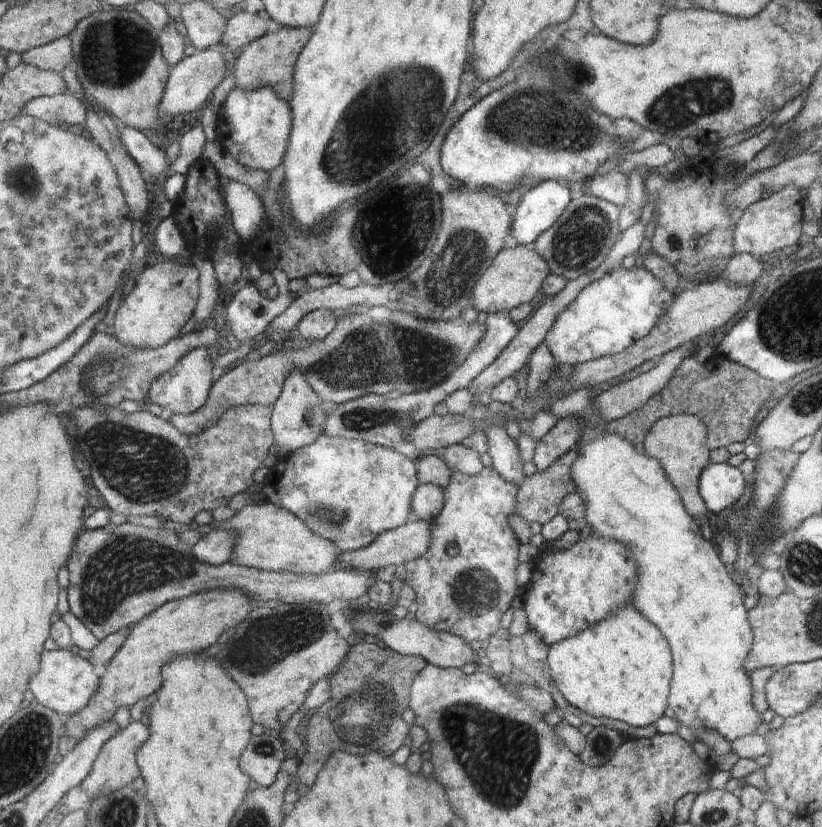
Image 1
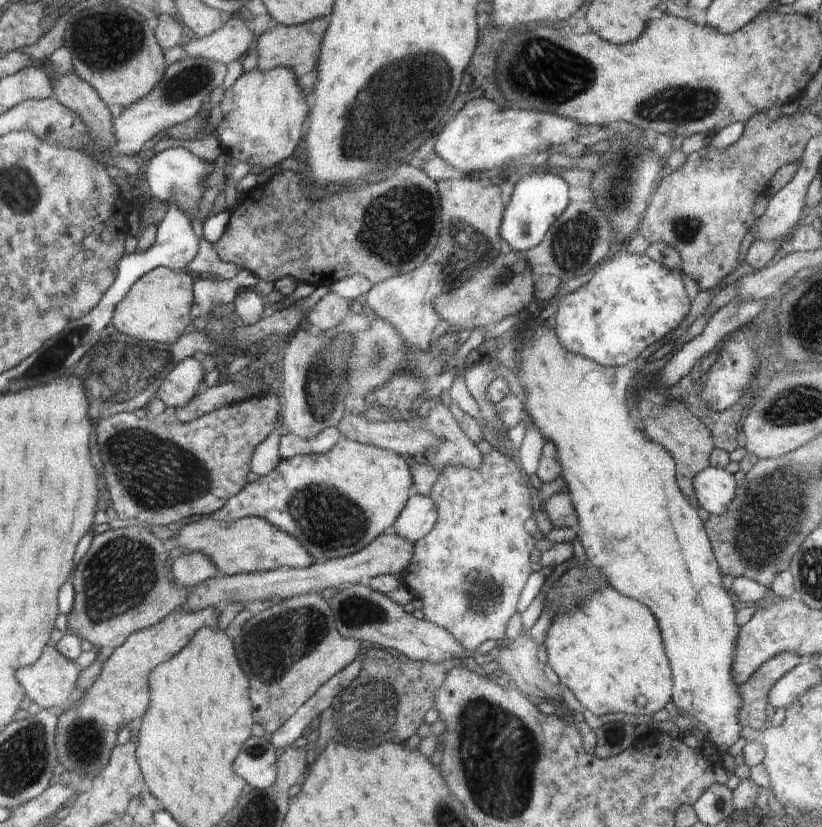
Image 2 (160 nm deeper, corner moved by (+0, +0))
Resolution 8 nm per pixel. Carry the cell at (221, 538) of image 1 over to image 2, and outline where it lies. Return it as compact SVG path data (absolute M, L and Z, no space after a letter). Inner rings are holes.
M200 553L177 554L173 570L173 582L182 589L193 589L201 582L215 577L217 568Z

